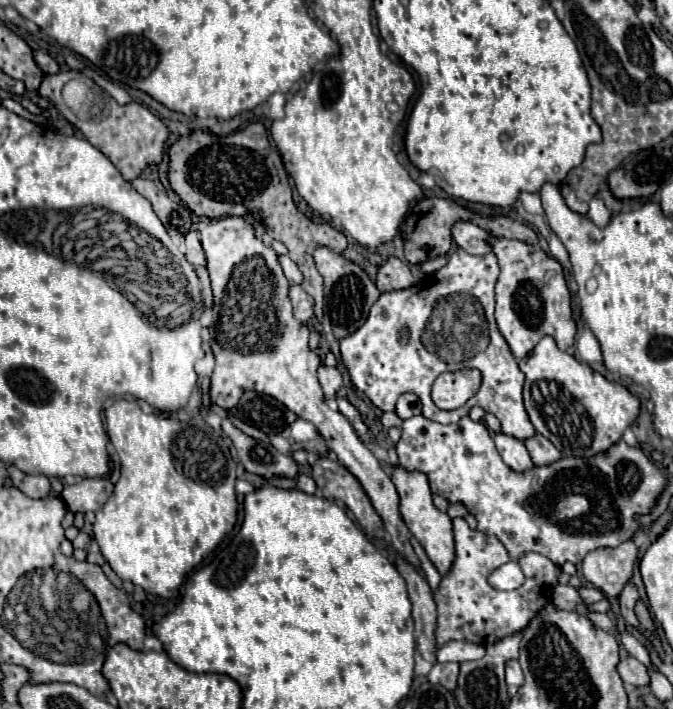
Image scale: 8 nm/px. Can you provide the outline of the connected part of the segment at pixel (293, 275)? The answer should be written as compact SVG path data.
M280 256L280 264L282 264L284 274L288 276L288 280L290 280L292 284L302 286L302 282L304 282L304 274L302 274L302 272L300 272L300 268L296 266L296 262L294 262L294 260L290 260L288 256Z

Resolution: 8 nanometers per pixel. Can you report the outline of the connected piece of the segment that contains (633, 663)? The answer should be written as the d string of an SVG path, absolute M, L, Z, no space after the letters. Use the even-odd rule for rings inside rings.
M626 654L624 658L620 658L618 666L616 666L620 678L626 682L626 684L632 684L632 686L648 686L650 678L648 678L648 672L646 672L646 666L640 664L634 656Z

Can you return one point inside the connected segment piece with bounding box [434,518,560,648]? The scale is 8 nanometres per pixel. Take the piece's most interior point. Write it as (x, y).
(469, 609)

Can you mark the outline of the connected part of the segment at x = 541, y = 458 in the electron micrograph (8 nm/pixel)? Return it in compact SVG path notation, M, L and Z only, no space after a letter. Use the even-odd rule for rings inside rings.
M534 434L532 438L526 438L524 440L528 452L530 452L530 458L534 464L550 464L552 460L558 460L562 454L556 450L556 446L544 438L542 434Z

